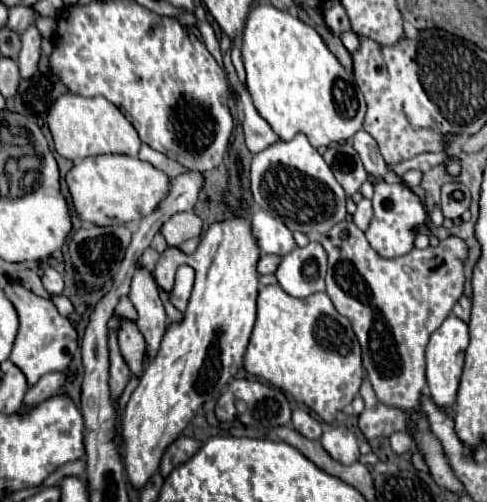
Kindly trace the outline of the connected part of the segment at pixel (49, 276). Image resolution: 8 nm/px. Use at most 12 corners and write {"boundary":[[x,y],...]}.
{"boundary":[[45,267],[41,281],[51,295],[63,291],[63,277]]}

